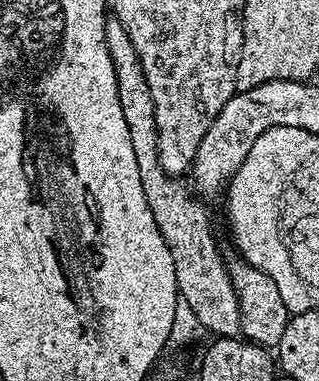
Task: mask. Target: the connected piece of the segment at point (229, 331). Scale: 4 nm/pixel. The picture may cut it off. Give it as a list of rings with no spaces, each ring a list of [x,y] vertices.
[[[117,19],[107,20],[104,39],[108,55],[114,64],[116,95],[120,95],[120,111],[124,111],[124,123],[128,123],[132,151],[136,154],[136,167],[140,167],[144,199],[148,199],[148,211],[152,211],[152,219],[156,219],[156,227],[160,235],[164,235],[164,243],[168,243],[168,251],[172,254],[172,267],[176,267],[178,295],[192,307],[193,314],[200,319],[207,334],[215,338],[237,337],[242,332],[240,303],[232,287],[227,262],[225,260],[222,262],[222,253],[214,239],[210,213],[202,206],[205,204],[195,196],[185,180],[168,176],[164,167],[160,167],[156,111],[152,107],[148,79],[144,79],[144,67],[140,67],[136,47],[132,47],[128,31],[124,31],[124,27]]]

